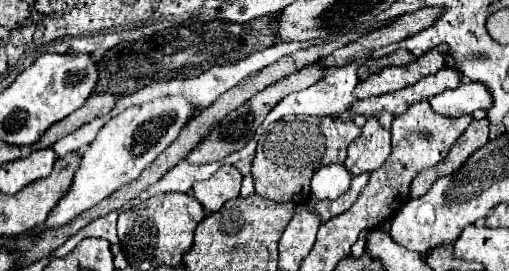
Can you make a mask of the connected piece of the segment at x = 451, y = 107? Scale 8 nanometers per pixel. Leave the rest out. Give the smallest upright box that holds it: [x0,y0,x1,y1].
[429,83,491,117]

